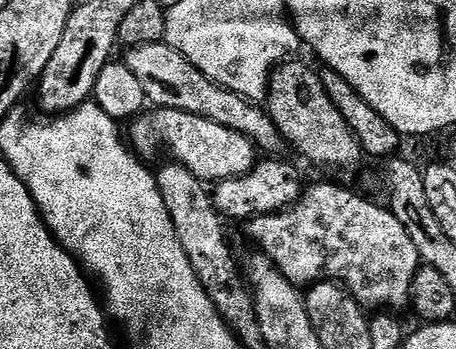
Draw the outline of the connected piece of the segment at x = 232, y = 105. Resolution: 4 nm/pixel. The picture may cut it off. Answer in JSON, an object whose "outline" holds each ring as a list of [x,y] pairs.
{"outline":[[[162,41],[151,45],[139,45],[128,48],[124,52],[123,61],[127,69],[139,80],[146,100],[154,108],[166,107],[179,109],[183,113],[195,113],[195,117],[203,117],[207,121],[215,121],[215,125],[223,125],[235,133],[243,133],[261,153],[277,153],[283,147],[281,134],[277,132],[275,121],[271,121],[268,110],[264,106],[251,103],[241,95],[231,93],[225,87],[212,83],[187,57],[183,57],[168,43]]]}

